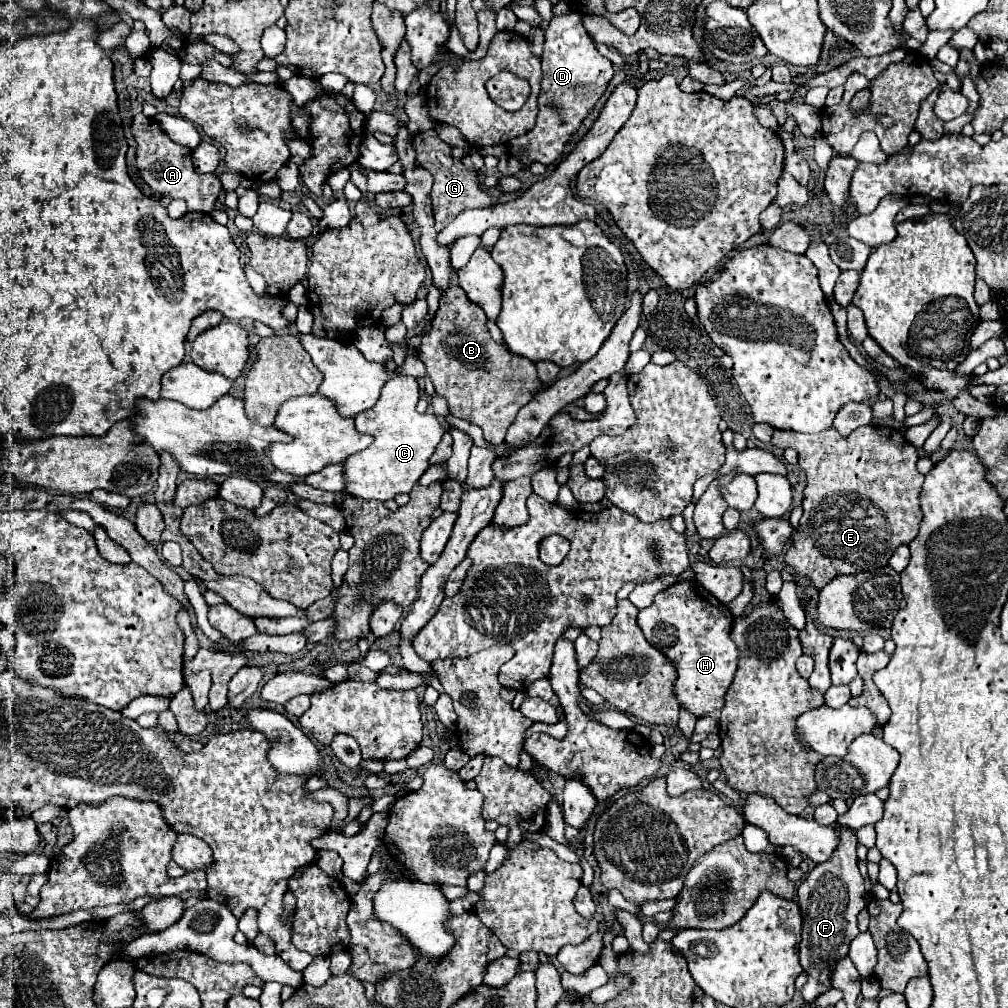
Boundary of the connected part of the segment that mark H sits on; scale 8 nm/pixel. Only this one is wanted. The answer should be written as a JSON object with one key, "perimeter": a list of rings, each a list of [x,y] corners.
{"perimeter":[[[678,581],[670,585],[666,591],[654,597],[654,603],[650,607],[644,607],[638,613],[638,627],[642,629],[646,641],[654,645],[658,651],[662,651],[676,667],[678,677],[672,689],[678,703],[696,717],[706,717],[724,707],[724,695],[728,685],[732,683],[732,677],[736,673],[736,661],[738,661],[738,649],[730,639],[732,621],[734,617],[730,609],[724,605],[714,605],[714,599],[708,597],[694,581]]]}

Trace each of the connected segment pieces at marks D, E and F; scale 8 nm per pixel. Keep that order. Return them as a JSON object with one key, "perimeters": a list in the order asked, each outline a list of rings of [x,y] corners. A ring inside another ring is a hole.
{"perimeters":[[[[572,11],[568,15],[554,17],[546,27],[544,37],[546,39],[542,53],[542,93],[538,97],[540,113],[536,125],[526,135],[516,137],[514,141],[508,143],[510,155],[518,157],[524,169],[528,169],[532,161],[550,165],[560,157],[570,135],[580,127],[582,119],[600,99],[608,81],[614,75],[612,63],[598,53],[592,37],[582,27],[580,13]]],[[[834,427],[824,429],[816,435],[794,433],[792,429],[774,429],[770,443],[778,449],[794,449],[798,451],[798,465],[804,469],[808,477],[808,485],[804,489],[804,515],[800,519],[798,531],[792,535],[788,551],[794,555],[786,555],[786,565],[800,573],[810,581],[810,587],[820,591],[830,579],[844,573],[860,573],[860,571],[874,571],[888,565],[890,555],[896,547],[910,543],[918,535],[918,525],[922,521],[918,495],[924,483],[924,475],[918,473],[916,461],[918,453],[916,447],[910,445],[900,431],[896,431],[894,443],[894,429],[890,427],[858,427],[848,437],[842,437]]],[[[834,823],[834,829],[840,837],[840,849],[832,853],[826,863],[816,865],[806,879],[798,887],[798,903],[800,913],[804,919],[802,925],[802,943],[800,943],[800,965],[802,971],[808,975],[806,985],[802,987],[802,997],[806,1001],[816,999],[820,993],[826,993],[830,985],[832,971],[836,963],[848,955],[850,941],[860,933],[856,915],[866,907],[868,893],[866,881],[858,871],[858,857],[856,857],[856,833],[846,825]]]]}

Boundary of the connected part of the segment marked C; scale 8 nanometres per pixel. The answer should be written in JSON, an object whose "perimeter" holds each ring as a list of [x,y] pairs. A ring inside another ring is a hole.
{"perimeter":[[[400,373],[398,377],[390,379],[384,385],[382,397],[372,409],[366,409],[366,413],[358,413],[358,417],[354,417],[356,429],[360,433],[374,437],[374,441],[370,443],[368,449],[350,455],[342,463],[342,467],[346,469],[344,477],[348,495],[388,501],[400,493],[410,493],[412,485],[428,469],[428,459],[434,453],[446,429],[436,415],[416,411],[418,399],[420,399],[420,387],[416,379]]]}

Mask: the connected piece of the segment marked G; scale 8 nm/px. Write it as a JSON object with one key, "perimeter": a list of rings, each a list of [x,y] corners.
{"perimeter":[[[434,129],[414,135],[412,143],[414,143],[414,151],[416,151],[416,163],[422,165],[424,169],[428,169],[434,177],[434,187],[432,187],[430,197],[432,197],[432,209],[434,209],[434,219],[436,219],[436,231],[442,231],[450,221],[454,221],[454,217],[458,213],[462,213],[466,209],[492,205],[492,197],[478,183],[478,173],[468,171],[458,159],[452,159],[452,155],[450,155],[452,147],[448,143],[444,143]]]}

